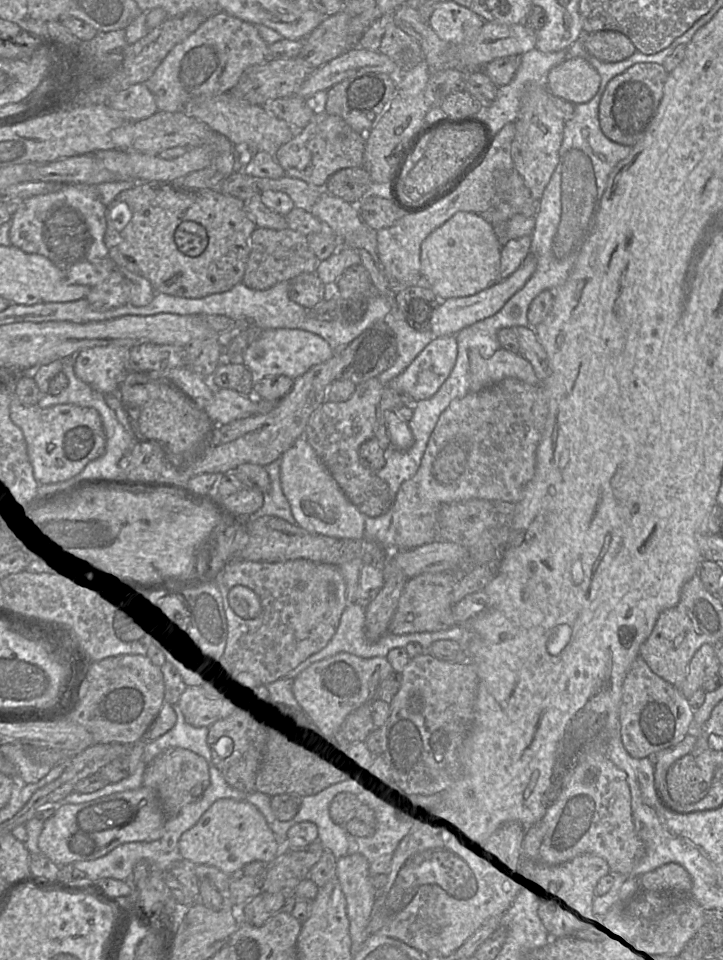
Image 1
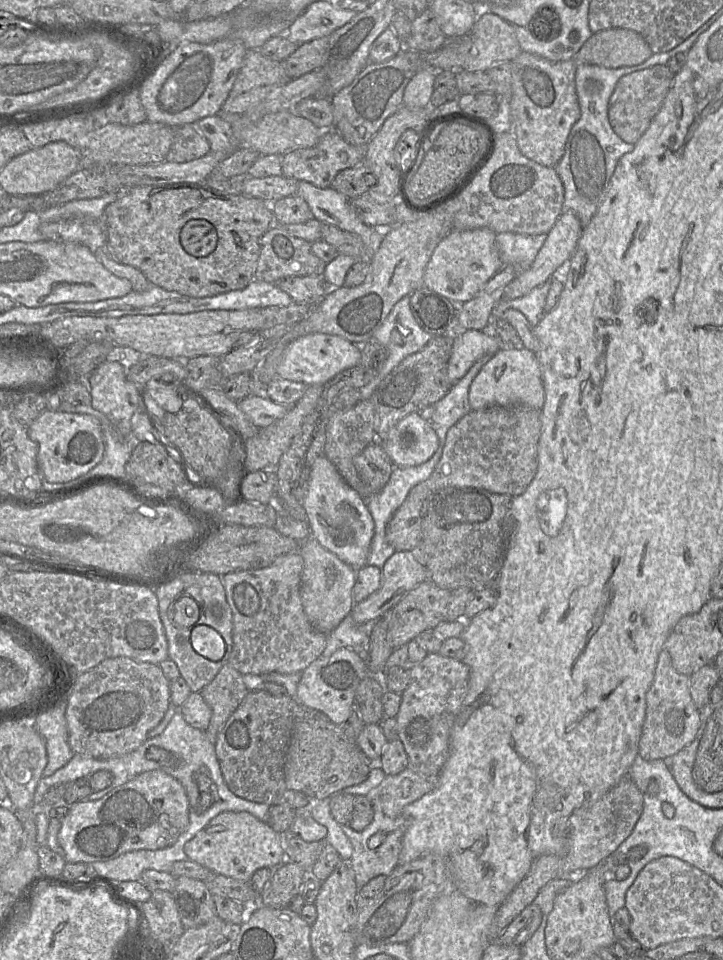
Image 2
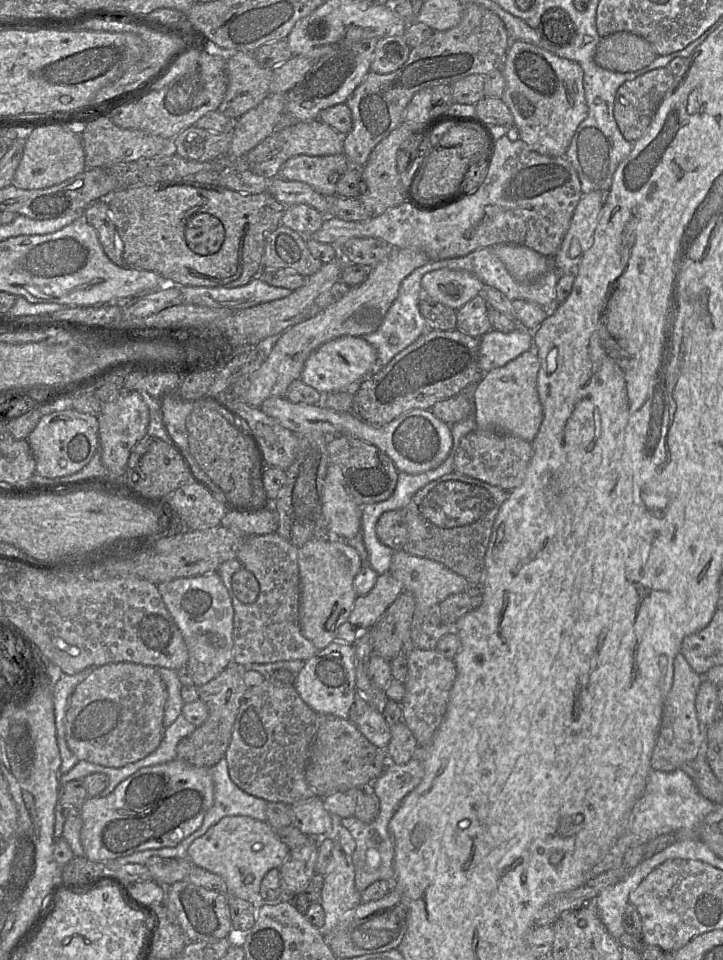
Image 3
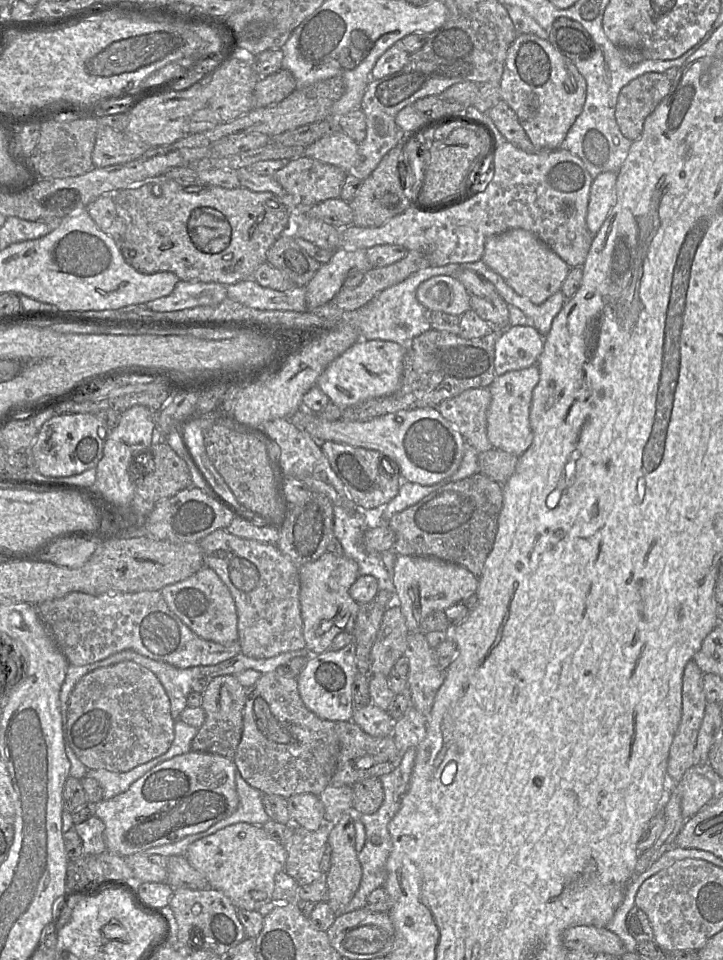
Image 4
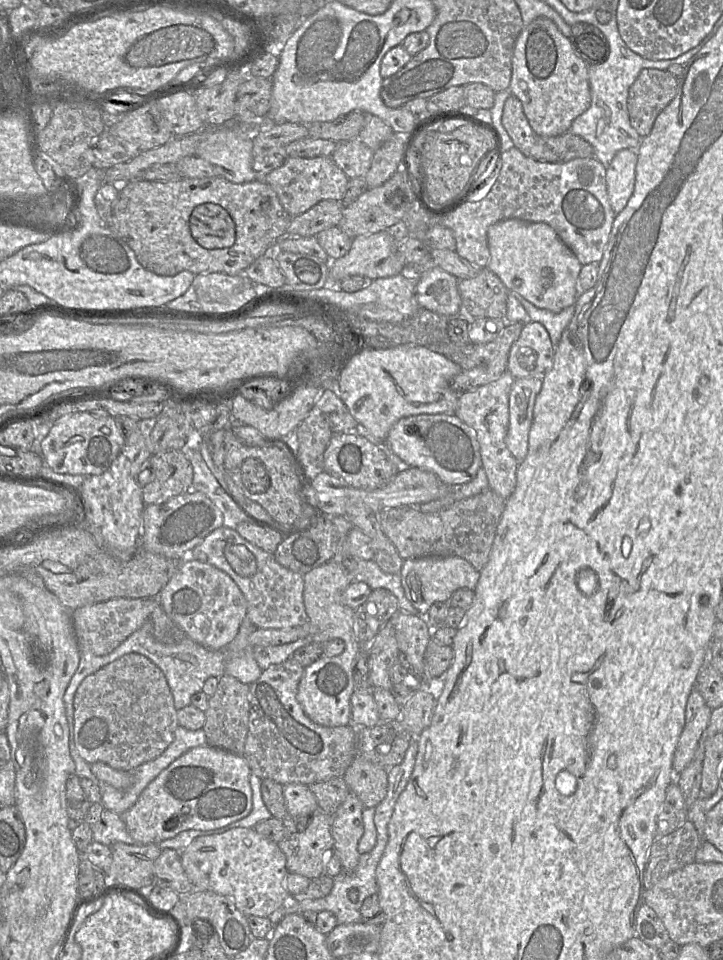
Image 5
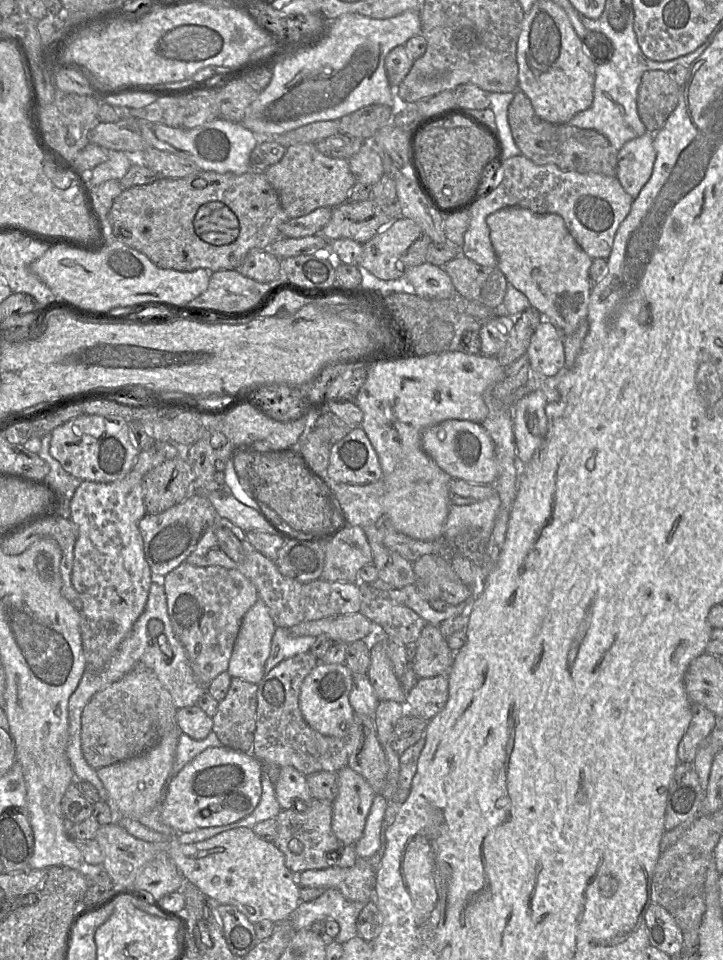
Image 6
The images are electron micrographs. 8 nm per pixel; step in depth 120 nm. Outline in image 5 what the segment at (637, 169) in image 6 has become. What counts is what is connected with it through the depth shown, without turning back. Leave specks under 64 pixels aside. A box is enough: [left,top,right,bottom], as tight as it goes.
[607,149,637,214]

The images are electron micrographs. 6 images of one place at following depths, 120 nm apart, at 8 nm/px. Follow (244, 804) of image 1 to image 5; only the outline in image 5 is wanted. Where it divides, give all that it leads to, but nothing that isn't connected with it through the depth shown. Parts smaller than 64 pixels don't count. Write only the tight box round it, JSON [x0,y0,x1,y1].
[180,828,290,918]

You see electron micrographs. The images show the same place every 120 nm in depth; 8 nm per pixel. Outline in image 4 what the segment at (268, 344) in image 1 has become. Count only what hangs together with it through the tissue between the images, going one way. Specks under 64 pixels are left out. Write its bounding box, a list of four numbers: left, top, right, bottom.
[316,339,406,410]

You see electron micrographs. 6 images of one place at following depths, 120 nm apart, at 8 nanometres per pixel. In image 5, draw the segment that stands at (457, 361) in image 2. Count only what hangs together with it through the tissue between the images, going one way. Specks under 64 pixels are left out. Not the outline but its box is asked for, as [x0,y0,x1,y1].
[507,320,555,378]

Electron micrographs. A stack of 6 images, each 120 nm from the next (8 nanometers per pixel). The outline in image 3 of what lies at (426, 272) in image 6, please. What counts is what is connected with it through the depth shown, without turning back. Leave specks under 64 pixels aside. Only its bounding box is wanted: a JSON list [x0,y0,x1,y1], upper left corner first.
[421,268,484,310]

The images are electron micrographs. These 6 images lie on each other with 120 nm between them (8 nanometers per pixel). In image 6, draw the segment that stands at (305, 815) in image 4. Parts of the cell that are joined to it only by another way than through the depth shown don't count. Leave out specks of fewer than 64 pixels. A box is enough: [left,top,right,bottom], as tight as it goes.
[274,766,313,810]

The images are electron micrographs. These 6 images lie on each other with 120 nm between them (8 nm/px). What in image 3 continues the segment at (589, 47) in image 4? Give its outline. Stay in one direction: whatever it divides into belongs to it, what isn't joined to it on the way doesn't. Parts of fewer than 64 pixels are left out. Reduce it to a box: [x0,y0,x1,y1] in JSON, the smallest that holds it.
[537,8,575,46]

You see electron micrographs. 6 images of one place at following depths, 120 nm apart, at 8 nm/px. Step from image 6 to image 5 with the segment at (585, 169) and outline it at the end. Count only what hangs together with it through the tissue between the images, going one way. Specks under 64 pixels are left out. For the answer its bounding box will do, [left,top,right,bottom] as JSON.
[502,95,594,163]

